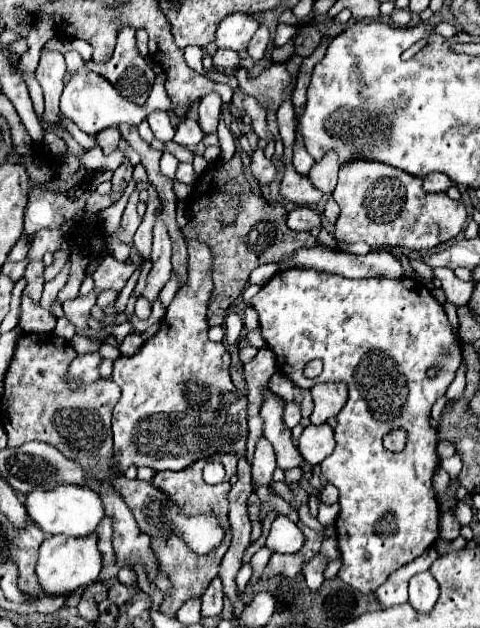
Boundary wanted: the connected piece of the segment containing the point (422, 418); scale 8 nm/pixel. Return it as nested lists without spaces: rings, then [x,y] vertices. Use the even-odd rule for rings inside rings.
[[[287,268],[279,270],[253,296],[251,306],[259,314],[263,340],[275,352],[279,370],[285,372],[293,384],[313,388],[317,382],[345,382],[349,388],[347,404],[337,416],[337,446],[319,466],[323,478],[339,490],[341,512],[335,520],[337,546],[343,560],[339,578],[361,594],[375,592],[393,570],[421,556],[439,538],[441,510],[433,490],[439,454],[437,428],[431,426],[431,406],[445,394],[463,362],[453,326],[431,290],[415,278],[351,280],[331,272]],[[441,352],[447,352],[447,356],[443,358]],[[315,358],[323,360],[323,372],[319,378],[309,380],[303,376],[303,366]],[[429,368],[437,368],[433,378],[427,374]],[[399,428],[407,432],[405,450],[385,450],[383,438]]]

